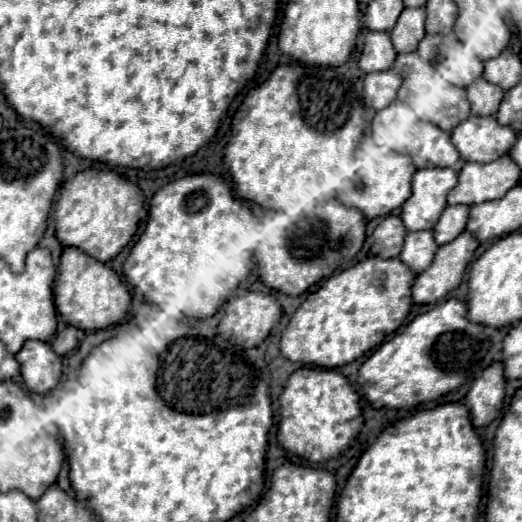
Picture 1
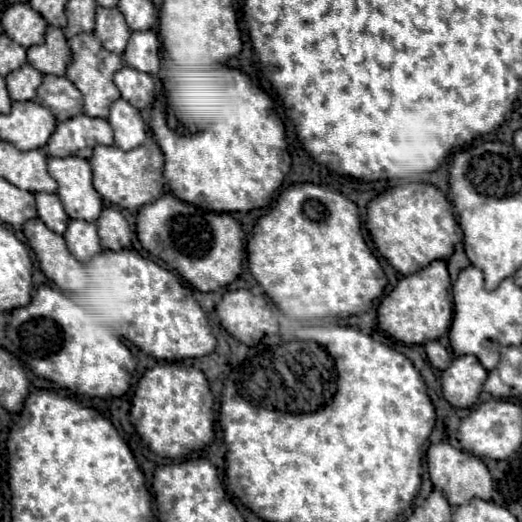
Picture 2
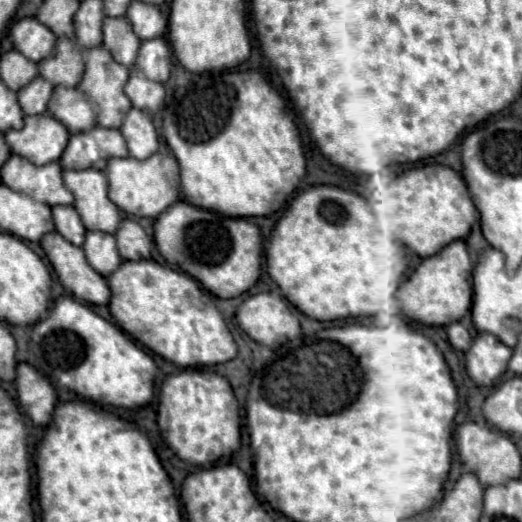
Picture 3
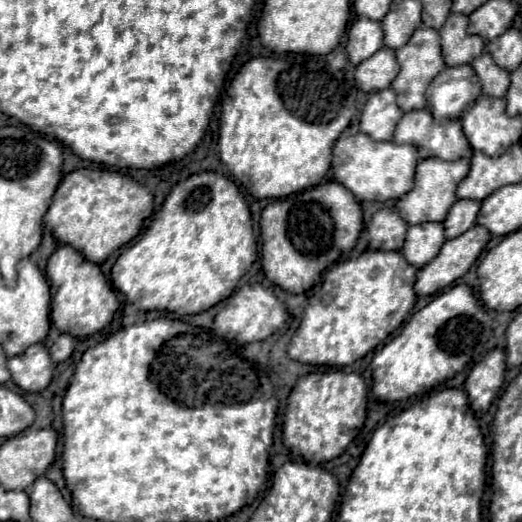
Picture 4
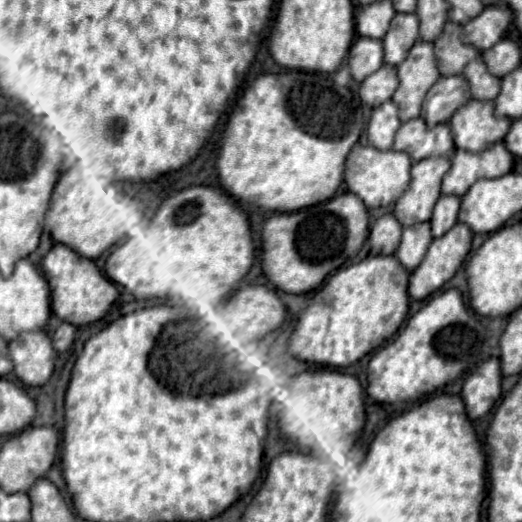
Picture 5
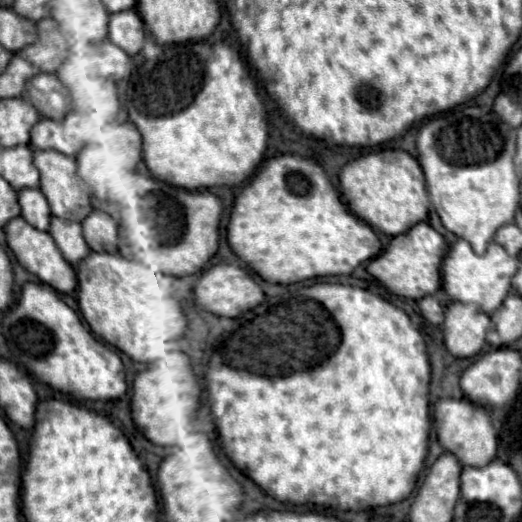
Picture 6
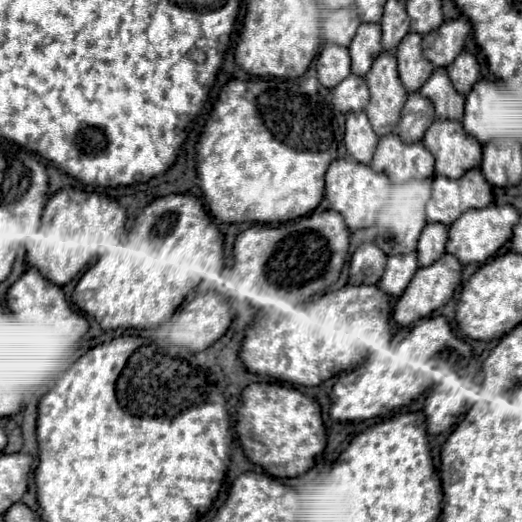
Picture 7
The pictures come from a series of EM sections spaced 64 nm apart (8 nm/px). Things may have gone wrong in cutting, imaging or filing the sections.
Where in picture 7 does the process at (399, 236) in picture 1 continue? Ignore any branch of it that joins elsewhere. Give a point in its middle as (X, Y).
(368, 263)

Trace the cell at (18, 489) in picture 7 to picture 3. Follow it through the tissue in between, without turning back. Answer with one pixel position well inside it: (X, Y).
(495, 460)

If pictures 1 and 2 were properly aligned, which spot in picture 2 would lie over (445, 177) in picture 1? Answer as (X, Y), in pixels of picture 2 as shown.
(58, 166)

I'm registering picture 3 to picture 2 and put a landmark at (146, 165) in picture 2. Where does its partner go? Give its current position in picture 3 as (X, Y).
(160, 175)

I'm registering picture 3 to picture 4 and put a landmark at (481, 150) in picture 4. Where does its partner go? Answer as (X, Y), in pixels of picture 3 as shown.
(51, 159)

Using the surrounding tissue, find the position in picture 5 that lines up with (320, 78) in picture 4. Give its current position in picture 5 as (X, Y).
(330, 97)

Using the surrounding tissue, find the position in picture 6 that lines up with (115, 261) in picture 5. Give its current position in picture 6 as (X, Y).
(368, 240)

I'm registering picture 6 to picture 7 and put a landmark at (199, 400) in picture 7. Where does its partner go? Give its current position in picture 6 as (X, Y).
(235, 362)

